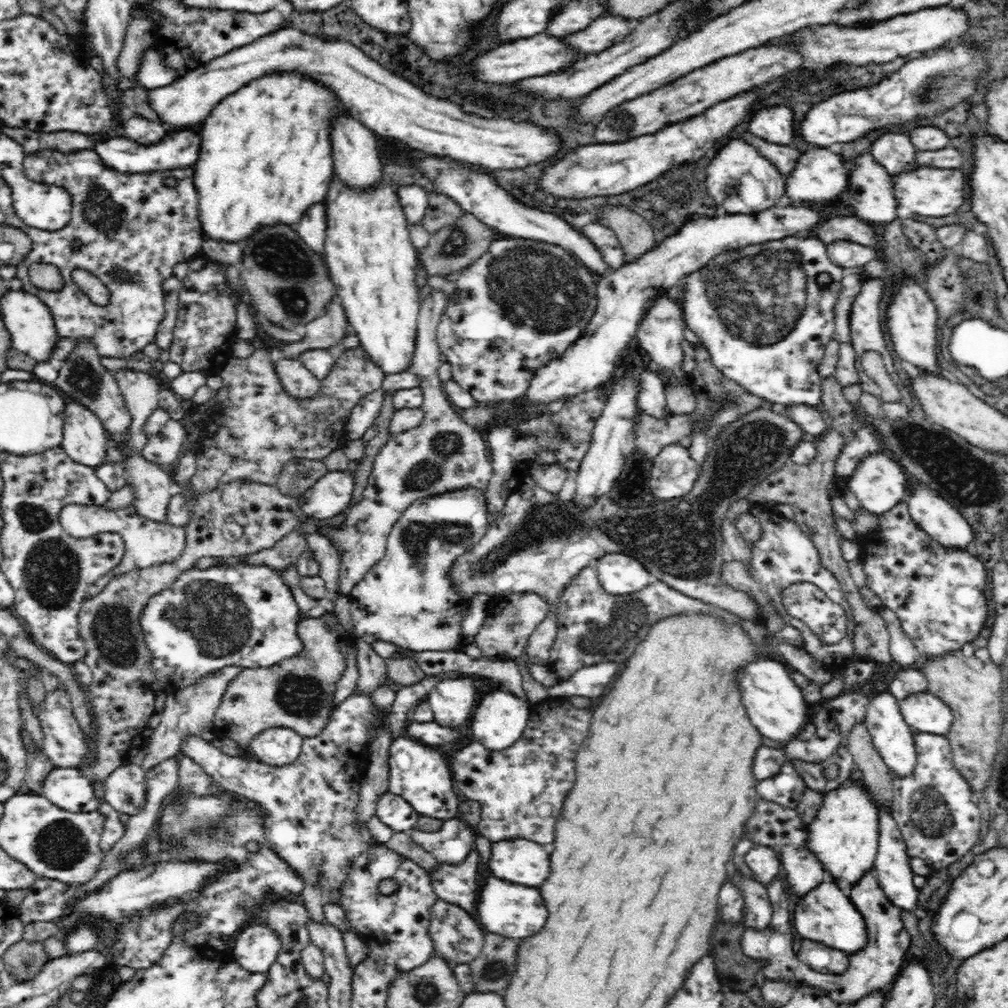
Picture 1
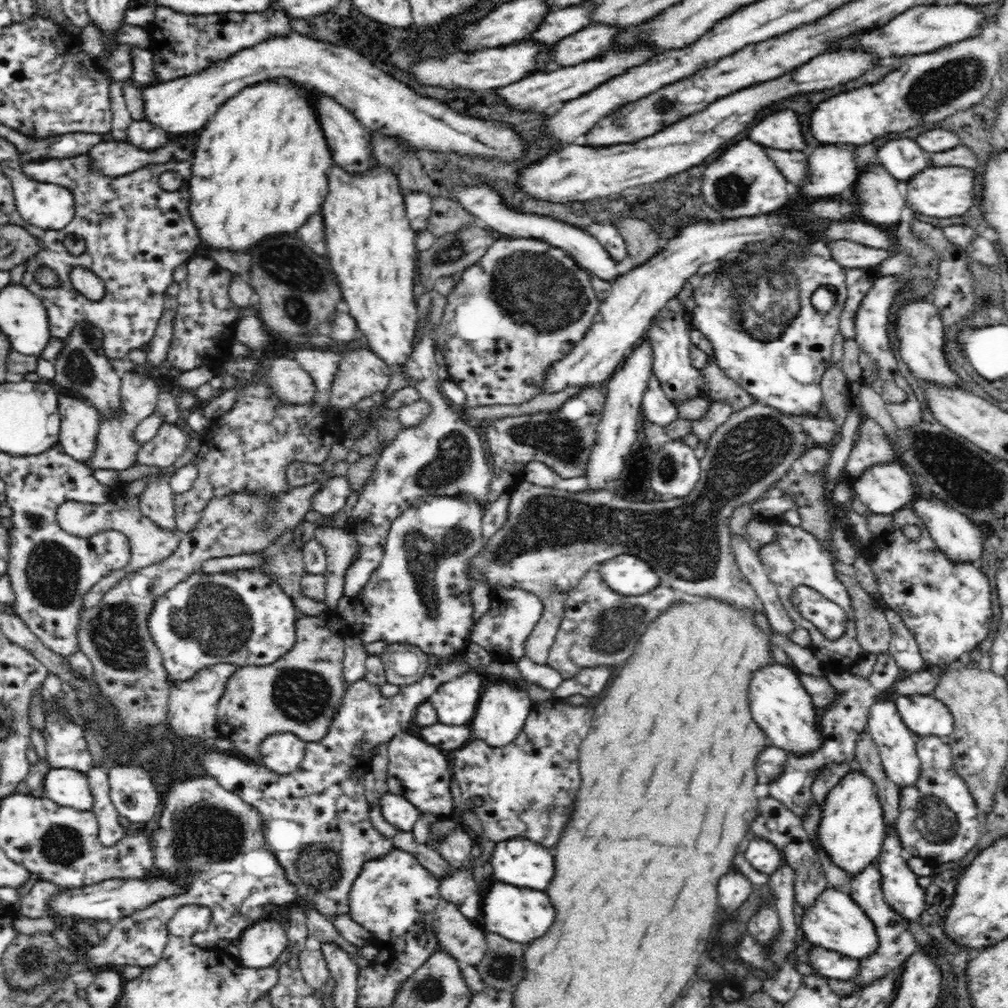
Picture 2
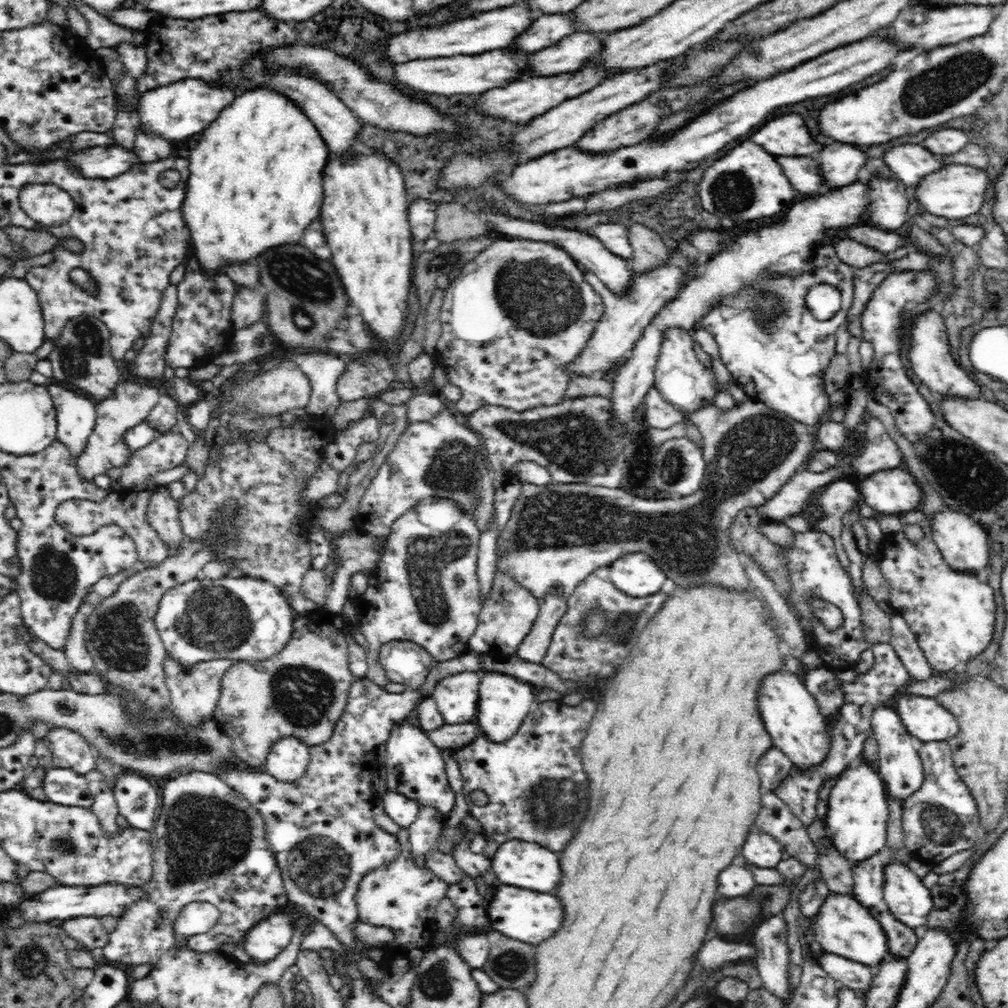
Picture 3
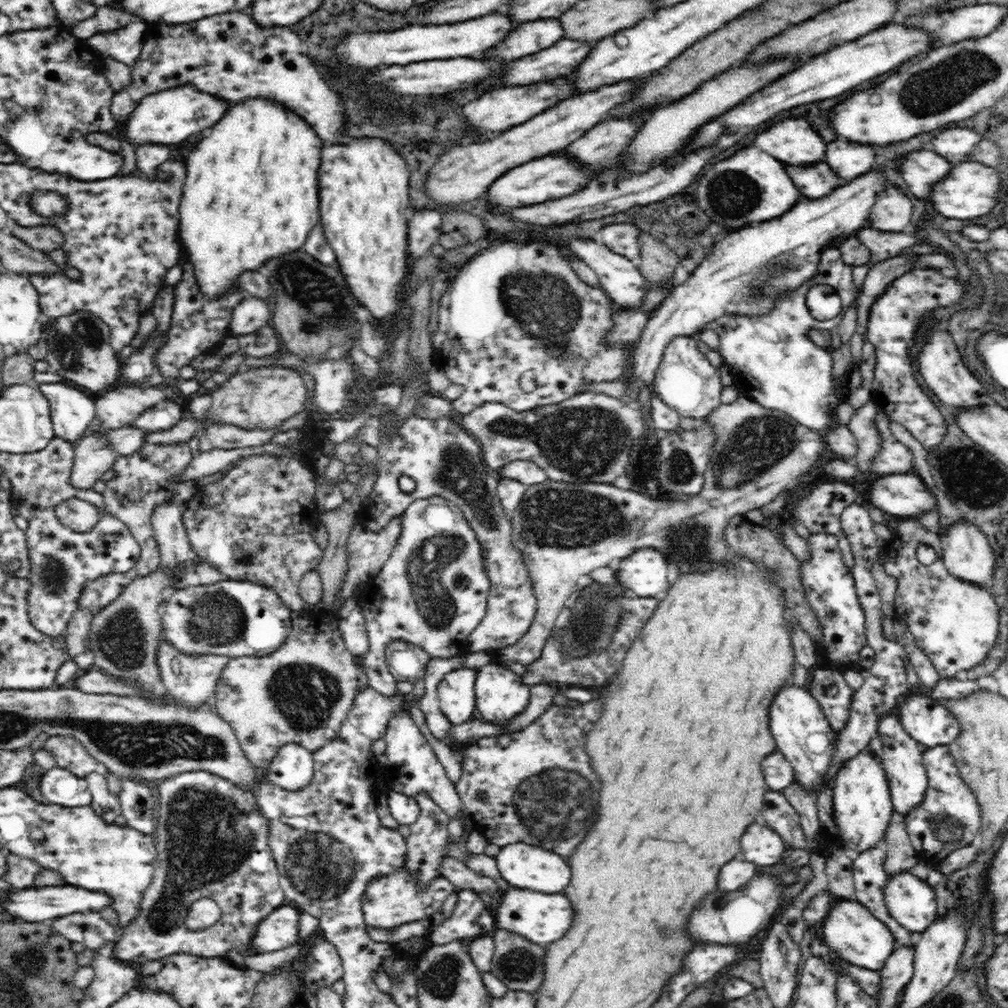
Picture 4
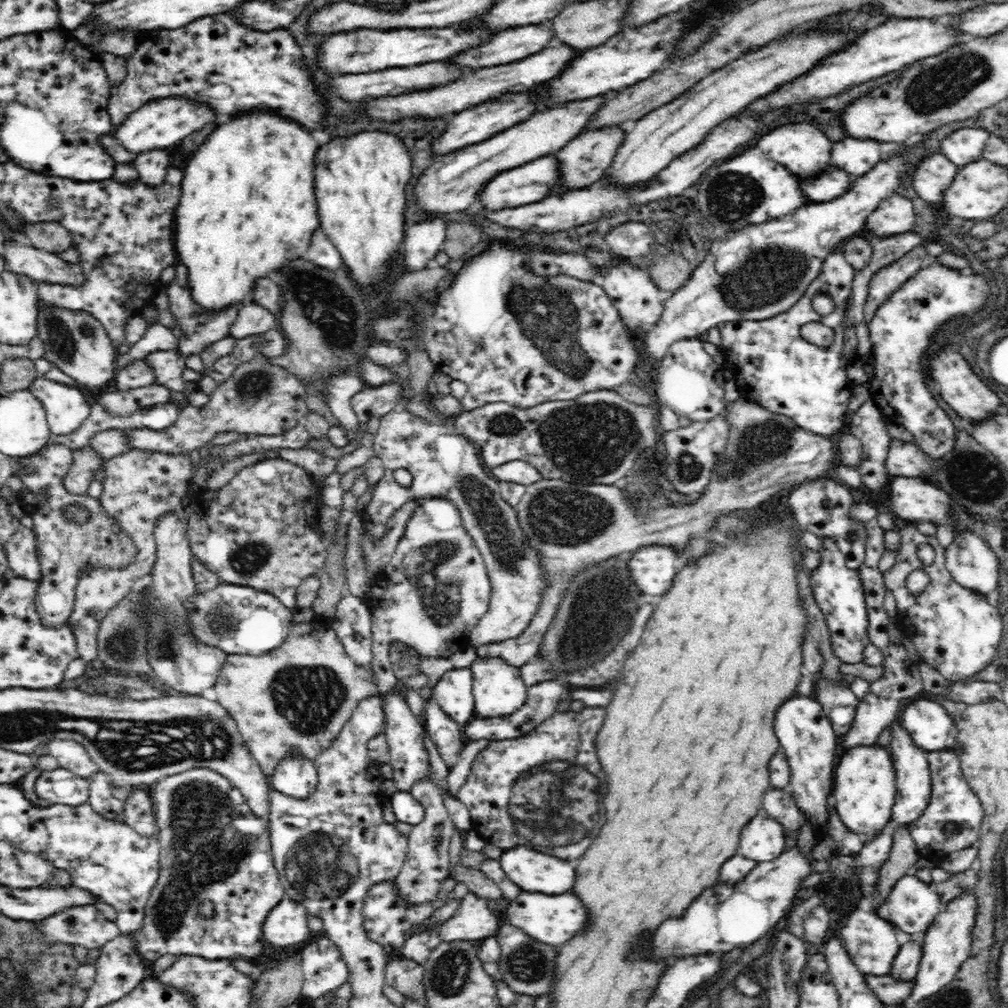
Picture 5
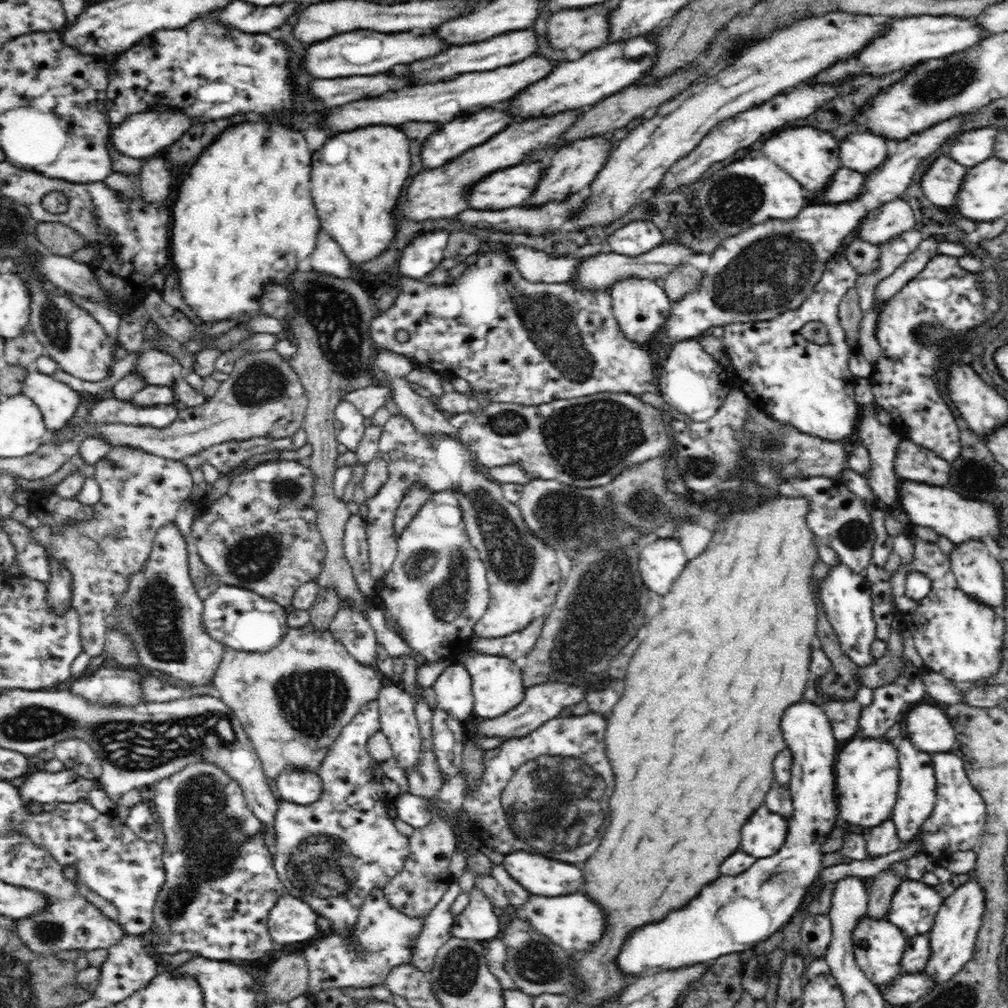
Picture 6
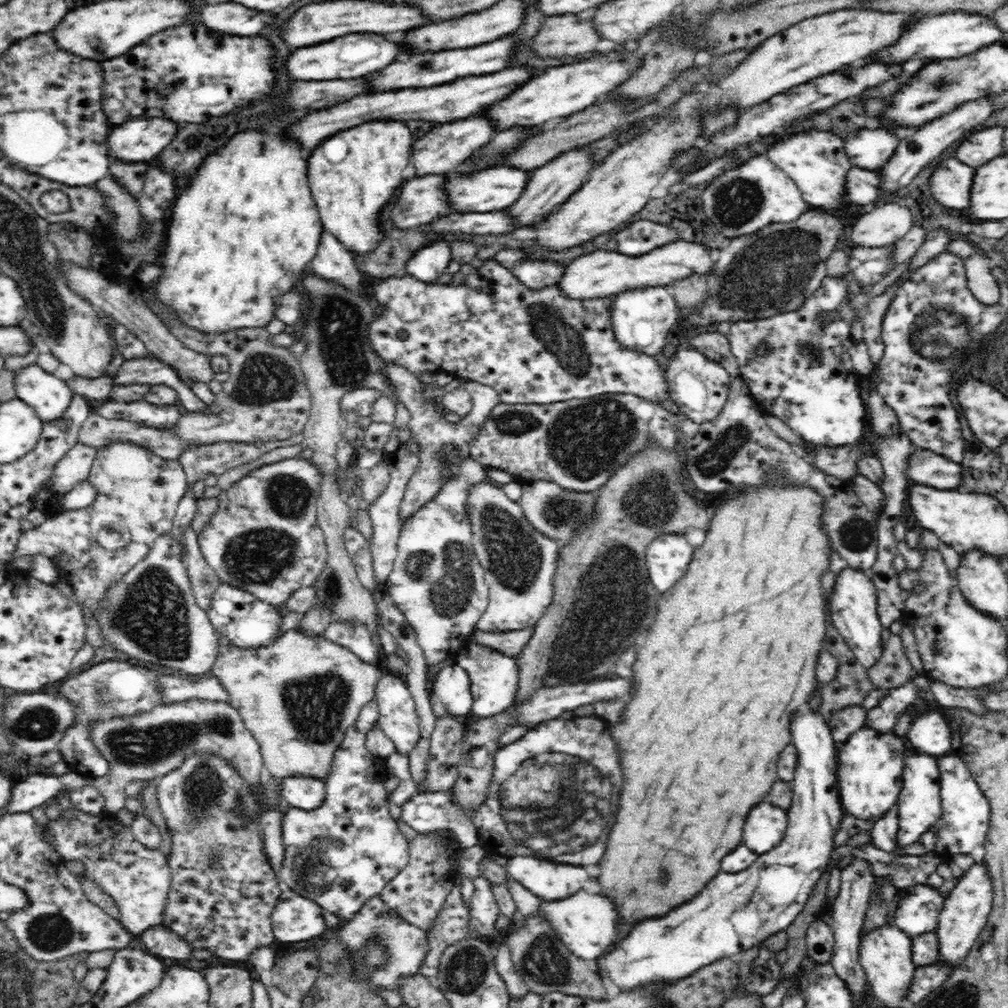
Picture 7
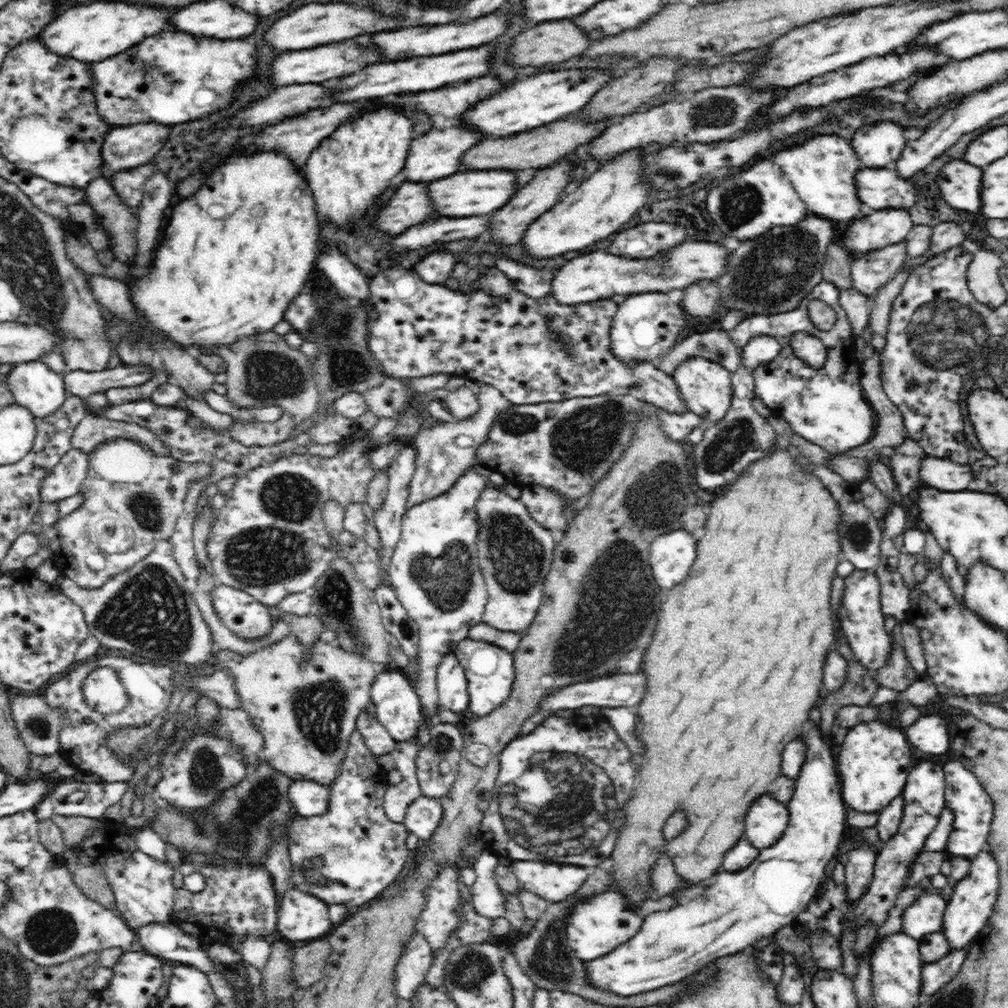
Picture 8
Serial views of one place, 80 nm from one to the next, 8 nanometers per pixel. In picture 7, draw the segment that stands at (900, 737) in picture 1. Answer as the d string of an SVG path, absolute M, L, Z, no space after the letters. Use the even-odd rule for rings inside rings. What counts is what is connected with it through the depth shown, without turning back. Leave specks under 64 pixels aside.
M908 745L904 752L905 768L902 768L902 790L898 796L898 833L896 837L899 848L916 844L934 822L941 816L940 770L933 756L922 756L912 752Z

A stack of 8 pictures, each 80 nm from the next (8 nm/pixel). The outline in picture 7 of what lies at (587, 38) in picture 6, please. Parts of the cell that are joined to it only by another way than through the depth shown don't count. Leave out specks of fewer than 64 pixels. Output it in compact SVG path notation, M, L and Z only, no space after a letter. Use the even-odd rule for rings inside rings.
M588 10L579 14L548 16L531 46L537 56L585 56L596 51L600 39L593 22L593 10Z

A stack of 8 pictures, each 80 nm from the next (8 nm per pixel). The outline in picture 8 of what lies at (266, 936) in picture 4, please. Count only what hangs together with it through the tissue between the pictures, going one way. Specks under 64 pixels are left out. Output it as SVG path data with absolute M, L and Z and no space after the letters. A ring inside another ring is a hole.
M290 888L277 905L276 930L290 943L317 939L334 927L325 901L301 889Z

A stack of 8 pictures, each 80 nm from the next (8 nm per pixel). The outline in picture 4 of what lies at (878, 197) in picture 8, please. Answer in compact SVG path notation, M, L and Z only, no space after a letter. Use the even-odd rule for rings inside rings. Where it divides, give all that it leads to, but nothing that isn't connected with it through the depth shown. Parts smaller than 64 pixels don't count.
M825 160L809 166L787 166L788 175L793 179L793 183L798 184L798 190L803 198L822 198L830 194L834 188L844 184L843 180L830 170L830 166Z

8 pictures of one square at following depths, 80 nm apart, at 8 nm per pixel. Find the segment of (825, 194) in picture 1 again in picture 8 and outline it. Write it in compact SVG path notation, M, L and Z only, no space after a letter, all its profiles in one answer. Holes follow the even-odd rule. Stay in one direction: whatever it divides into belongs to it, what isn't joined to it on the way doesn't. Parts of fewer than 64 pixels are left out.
M887 121L873 125L858 128L850 144L866 168L884 168L900 158L907 143L902 136L904 128Z

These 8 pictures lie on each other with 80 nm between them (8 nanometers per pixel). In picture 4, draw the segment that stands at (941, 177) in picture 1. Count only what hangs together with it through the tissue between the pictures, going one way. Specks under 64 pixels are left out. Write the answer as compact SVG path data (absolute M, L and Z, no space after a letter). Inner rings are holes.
M966 160L952 164L951 168L950 174L946 174L944 180L933 185L933 190L925 201L930 202L936 214L946 218L970 220L976 216L989 214L998 202L998 194L1000 194L1000 186L1002 186L996 167L992 168L982 163Z

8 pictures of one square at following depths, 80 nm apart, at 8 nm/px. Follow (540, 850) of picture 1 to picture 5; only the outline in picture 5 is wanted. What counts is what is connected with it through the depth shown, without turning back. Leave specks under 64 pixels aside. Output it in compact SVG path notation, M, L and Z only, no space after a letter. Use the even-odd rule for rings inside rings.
M508 848L502 851L499 861L506 876L523 891L564 894L574 884L574 868L570 862L532 848Z

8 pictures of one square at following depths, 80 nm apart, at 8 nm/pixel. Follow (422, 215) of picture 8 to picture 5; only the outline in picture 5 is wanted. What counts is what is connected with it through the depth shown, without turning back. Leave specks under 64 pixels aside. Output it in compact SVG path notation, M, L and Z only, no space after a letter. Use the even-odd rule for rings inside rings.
M612 92L608 96L602 96L602 98L605 98L604 101L572 101L568 104L563 104L559 108L550 108L550 111L534 113L534 116L530 120L522 121L522 124L516 124L514 128L508 128L508 130L492 136L490 140L486 140L482 144L474 144L474 148L466 148L466 152L458 152L458 156L446 158L446 155L442 155L438 157L428 168L424 169L424 172L419 176L415 184L414 192L418 207L422 208L424 213L428 215L467 210L470 204L476 200L478 192L486 186L486 180L492 180L496 174L500 174L504 170L518 168L518 164L526 164L526 162L536 160L540 156L555 154L559 150L562 150L574 138L578 138L584 131L590 129L590 120L593 119L594 115L598 114L598 110L603 107L603 104L606 104L606 99L618 96L618 93Z

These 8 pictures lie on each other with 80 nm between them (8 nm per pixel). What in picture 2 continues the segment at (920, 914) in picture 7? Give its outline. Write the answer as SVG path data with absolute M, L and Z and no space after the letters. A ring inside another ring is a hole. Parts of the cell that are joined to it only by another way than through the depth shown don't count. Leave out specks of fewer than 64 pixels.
M887 824L887 832L881 851L877 857L877 869L881 872L881 887L885 901L907 920L916 920L922 914L922 910L926 908L924 903L924 889L918 884L918 875L912 872L907 863L907 857L904 853L903 844L899 839L898 830L891 824Z

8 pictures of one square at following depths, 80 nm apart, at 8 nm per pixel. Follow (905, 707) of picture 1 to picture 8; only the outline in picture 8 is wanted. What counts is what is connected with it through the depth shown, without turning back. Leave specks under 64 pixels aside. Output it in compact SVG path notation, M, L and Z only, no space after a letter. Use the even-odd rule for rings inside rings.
M936 714L920 715L904 733L913 748L933 758L934 754L937 758L938 754L947 754L951 745L948 724Z

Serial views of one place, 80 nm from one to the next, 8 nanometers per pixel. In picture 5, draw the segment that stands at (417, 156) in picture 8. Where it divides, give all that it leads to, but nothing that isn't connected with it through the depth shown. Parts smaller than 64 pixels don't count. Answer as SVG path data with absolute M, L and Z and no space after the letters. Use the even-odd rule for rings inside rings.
M530 90L524 94L502 94L498 100L482 102L480 106L472 106L468 110L462 110L460 114L456 114L450 120L448 130L438 140L434 140L432 156L436 160L442 155L458 150L458 148L464 148L464 144L478 144L482 140L488 140L490 136L494 136L494 134L498 134L498 132L502 132L502 130L506 130L518 122L528 120L532 114L536 113L536 110L544 109L536 107L536 96ZM526 102L530 102L530 104L526 104Z

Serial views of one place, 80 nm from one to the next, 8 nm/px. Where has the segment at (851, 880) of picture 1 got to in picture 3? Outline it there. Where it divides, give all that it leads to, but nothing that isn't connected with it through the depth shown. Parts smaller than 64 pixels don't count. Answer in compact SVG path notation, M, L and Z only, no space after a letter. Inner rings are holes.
M863 759L854 763L839 774L829 792L824 826L836 852L856 866L878 852L885 852L889 803L877 768L870 767Z

